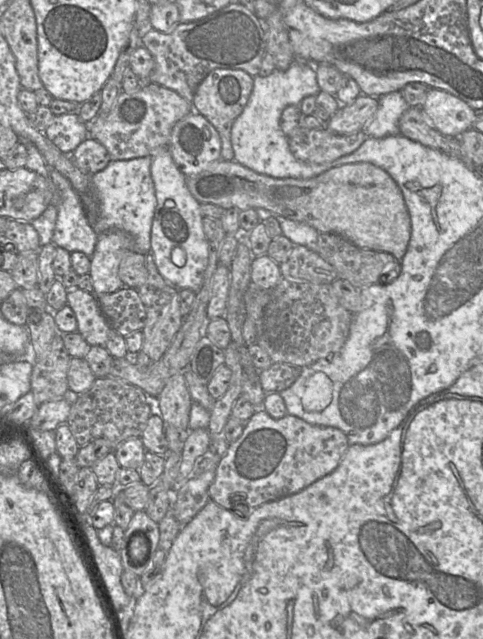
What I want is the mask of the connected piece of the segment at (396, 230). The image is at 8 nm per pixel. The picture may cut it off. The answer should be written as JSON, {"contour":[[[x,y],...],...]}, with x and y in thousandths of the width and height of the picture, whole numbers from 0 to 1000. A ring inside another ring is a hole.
{"contour":[[[451,250],[420,269],[385,275],[385,291],[416,319],[441,319],[462,329],[545,326],[565,336],[636,351],[658,363],[698,366],[735,385],[812,397],[822,408],[836,401],[851,368],[851,344],[832,300],[812,277],[791,263],[760,254],[712,257],[640,280],[565,279],[534,272],[480,252]]]}

